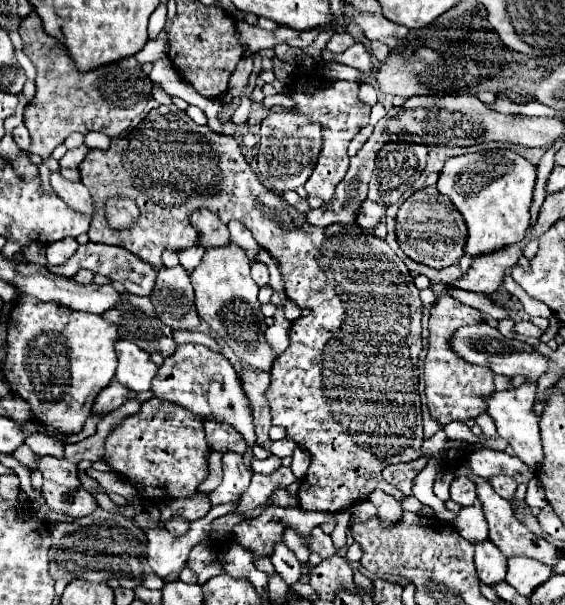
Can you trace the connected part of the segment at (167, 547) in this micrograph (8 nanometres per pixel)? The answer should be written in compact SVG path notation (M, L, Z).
M224 506L212 508L204 518L190 522L190 530L182 538L172 538L166 530L160 530L156 526L158 510L152 510L150 512L152 524L146 530L146 538L148 538L146 558L152 566L152 570L156 572L156 576L164 580L174 572L184 570L186 564L188 564L188 554L190 554L192 546L198 544L198 542L206 542L210 522L214 518L218 518L220 514L224 514Z

